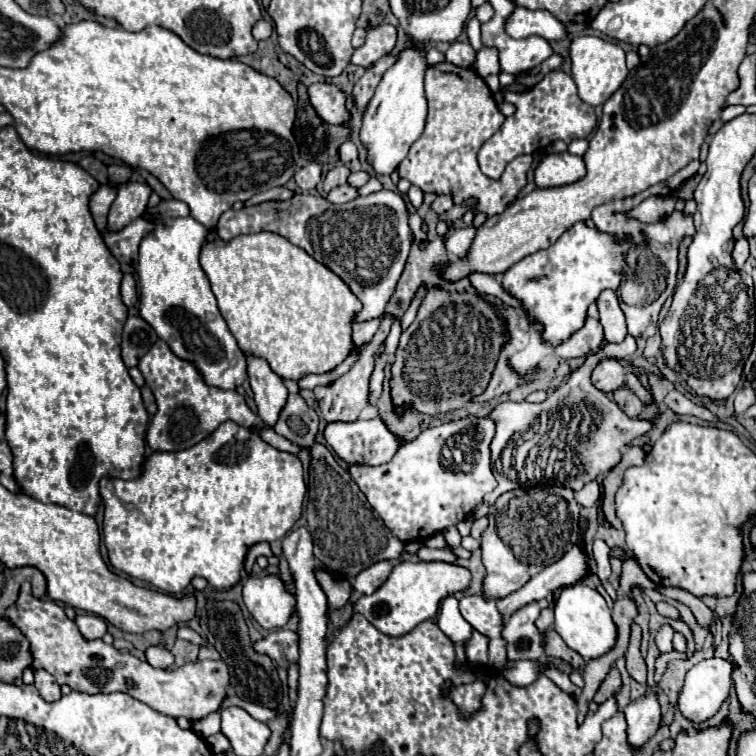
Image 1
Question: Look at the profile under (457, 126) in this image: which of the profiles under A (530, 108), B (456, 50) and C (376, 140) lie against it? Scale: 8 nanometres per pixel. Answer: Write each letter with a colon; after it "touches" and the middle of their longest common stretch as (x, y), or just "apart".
A: touches (505, 165)
B: touches (457, 65)
C: touches (425, 119)

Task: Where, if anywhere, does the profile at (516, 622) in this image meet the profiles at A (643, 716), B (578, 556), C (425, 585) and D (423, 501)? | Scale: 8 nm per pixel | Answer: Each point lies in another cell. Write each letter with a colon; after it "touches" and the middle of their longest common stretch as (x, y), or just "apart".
A: apart
B: touches (523, 607)
C: apart
D: apart

